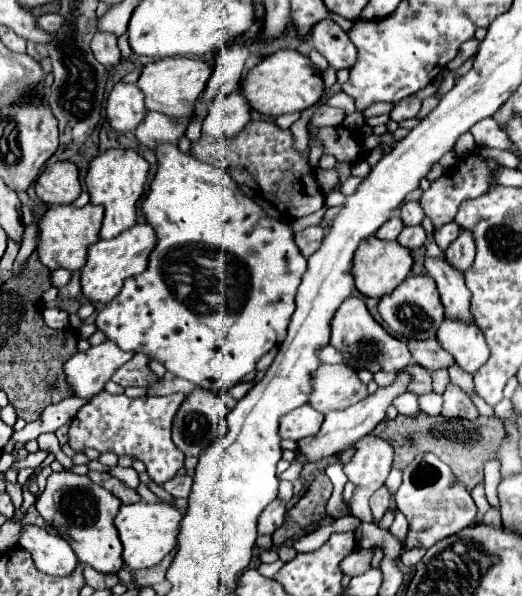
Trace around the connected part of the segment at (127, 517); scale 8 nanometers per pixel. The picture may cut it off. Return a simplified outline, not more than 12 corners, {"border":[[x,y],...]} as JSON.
{"border":[[127,504],[115,516],[129,568],[177,546],[179,508]]}

